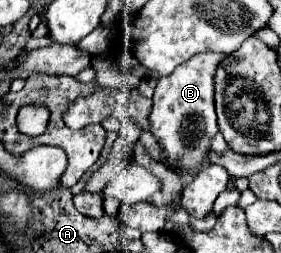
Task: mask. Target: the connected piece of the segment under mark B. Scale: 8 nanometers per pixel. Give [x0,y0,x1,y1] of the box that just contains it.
[149,52,223,176]

